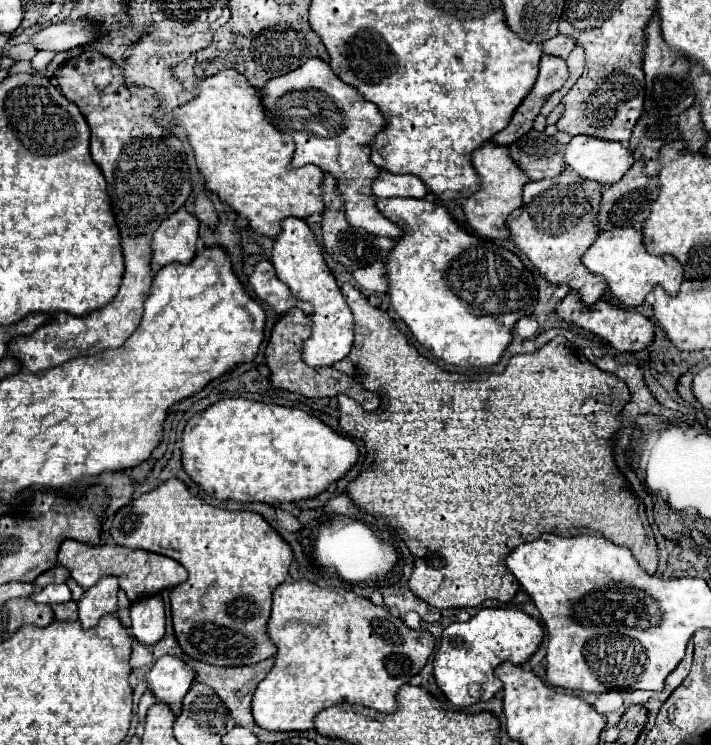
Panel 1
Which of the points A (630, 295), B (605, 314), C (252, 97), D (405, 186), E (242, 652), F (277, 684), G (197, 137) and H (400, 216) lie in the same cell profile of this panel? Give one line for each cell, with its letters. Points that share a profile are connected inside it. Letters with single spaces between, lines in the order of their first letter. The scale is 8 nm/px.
A
B
C G
D
E
F
H

